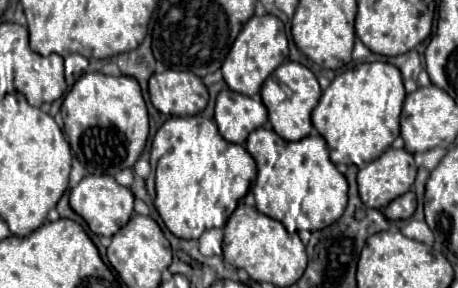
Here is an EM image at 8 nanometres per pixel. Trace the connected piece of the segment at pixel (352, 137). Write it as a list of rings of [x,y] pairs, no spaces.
[[[388,62],[356,64],[338,74],[312,110],[312,124],[328,142],[330,160],[334,164],[362,166],[388,150],[400,134],[398,120],[404,96],[402,74]]]

